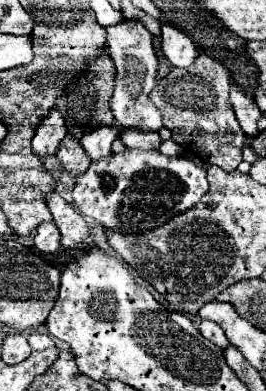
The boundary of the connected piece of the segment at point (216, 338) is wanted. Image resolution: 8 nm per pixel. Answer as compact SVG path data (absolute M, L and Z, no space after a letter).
M204 319L204 321L200 321L198 329L200 329L200 333L202 333L208 341L212 341L214 345L218 345L220 349L226 349L226 347L230 345L228 339L226 339L226 335L224 335L224 329L220 329L216 323Z

